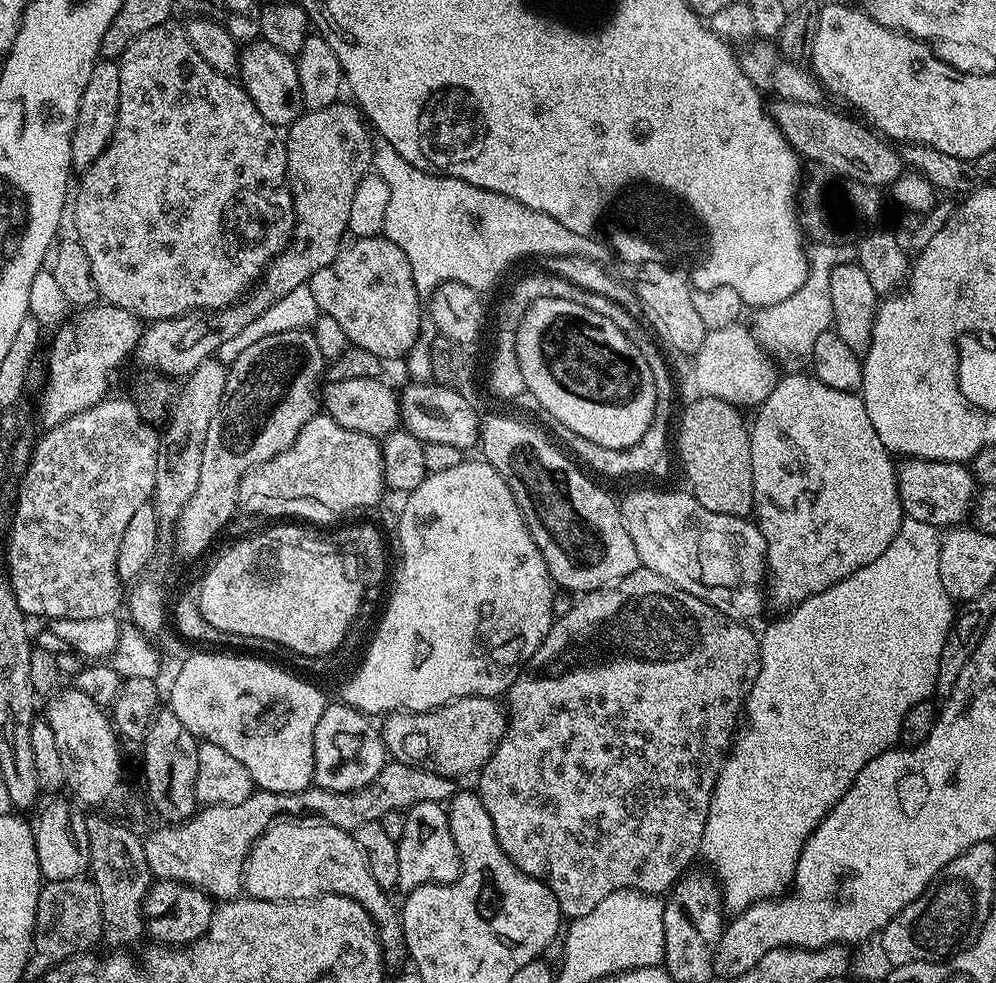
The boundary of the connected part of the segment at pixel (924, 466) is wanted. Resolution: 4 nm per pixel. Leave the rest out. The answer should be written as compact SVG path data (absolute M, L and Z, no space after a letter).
M908 458L896 469L896 485L900 505L907 519L926 522L937 530L960 526L969 519L974 508L978 485L969 469L955 460Z

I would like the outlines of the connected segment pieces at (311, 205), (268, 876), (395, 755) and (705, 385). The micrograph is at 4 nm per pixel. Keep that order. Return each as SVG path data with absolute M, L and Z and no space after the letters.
M335 102L324 109L305 110L286 129L286 170L288 188L292 192L292 213L296 216L295 226L307 241L305 248L292 251L284 267L292 276L293 284L308 284L312 273L334 262L350 228L354 192L369 173L375 159L374 138L363 113L355 103L342 103Z
M284 818L279 822L272 823L253 843L244 860L242 888L254 900L298 900L325 894L349 896L350 899L358 901L375 921L380 936L380 945L384 949L385 961L392 965L400 958L403 959L404 932L401 930L397 909L395 906L393 908L388 900L387 891L374 881L364 851L358 846L355 835L351 831L344 831L335 824L328 824L327 821L317 818Z
M466 696L463 700L454 700L440 708L431 708L429 712L389 712L383 717L382 735L387 755L393 761L402 764L423 766L435 770L449 778L464 776L467 772L479 773L484 763L495 754L508 726L508 714L505 705L499 699L487 696Z
M743 323L727 324L711 329L702 346L694 353L696 384L703 395L722 398L741 410L755 409L771 394L778 379L777 365L760 346L755 335L743 328Z

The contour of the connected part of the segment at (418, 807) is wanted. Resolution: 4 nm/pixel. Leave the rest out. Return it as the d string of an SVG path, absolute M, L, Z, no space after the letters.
M418 802L403 813L403 818L402 834L396 841L396 888L407 894L423 884L453 884L460 876L460 855L454 846L454 834L450 834L447 807L441 802Z

